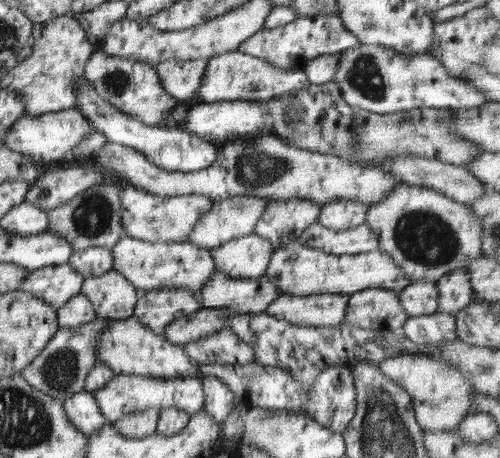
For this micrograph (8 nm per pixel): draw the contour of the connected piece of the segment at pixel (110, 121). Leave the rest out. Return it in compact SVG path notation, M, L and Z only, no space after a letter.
M86 79L77 80L77 108L91 124L113 143L135 148L144 153L148 160L167 171L195 173L212 166L219 155L219 146L205 137L185 131L179 126L163 128L160 125L147 125L134 117L121 113L105 98L102 98Z

